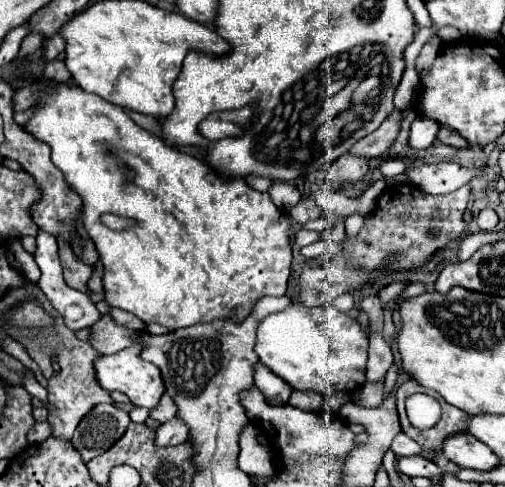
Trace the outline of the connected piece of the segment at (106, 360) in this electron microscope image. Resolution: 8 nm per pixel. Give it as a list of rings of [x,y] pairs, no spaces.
[[[134,345],[134,347],[128,347],[128,349],[122,349],[114,355],[100,355],[94,359],[94,371],[96,371],[96,381],[98,385],[112,393],[112,391],[120,391],[124,395],[130,397],[132,405],[138,405],[138,407],[146,407],[146,409],[154,409],[160,401],[160,395],[164,393],[164,387],[162,387],[162,377],[160,377],[160,371],[158,367],[154,367],[152,363],[144,361],[138,351],[142,347],[140,345]]]

